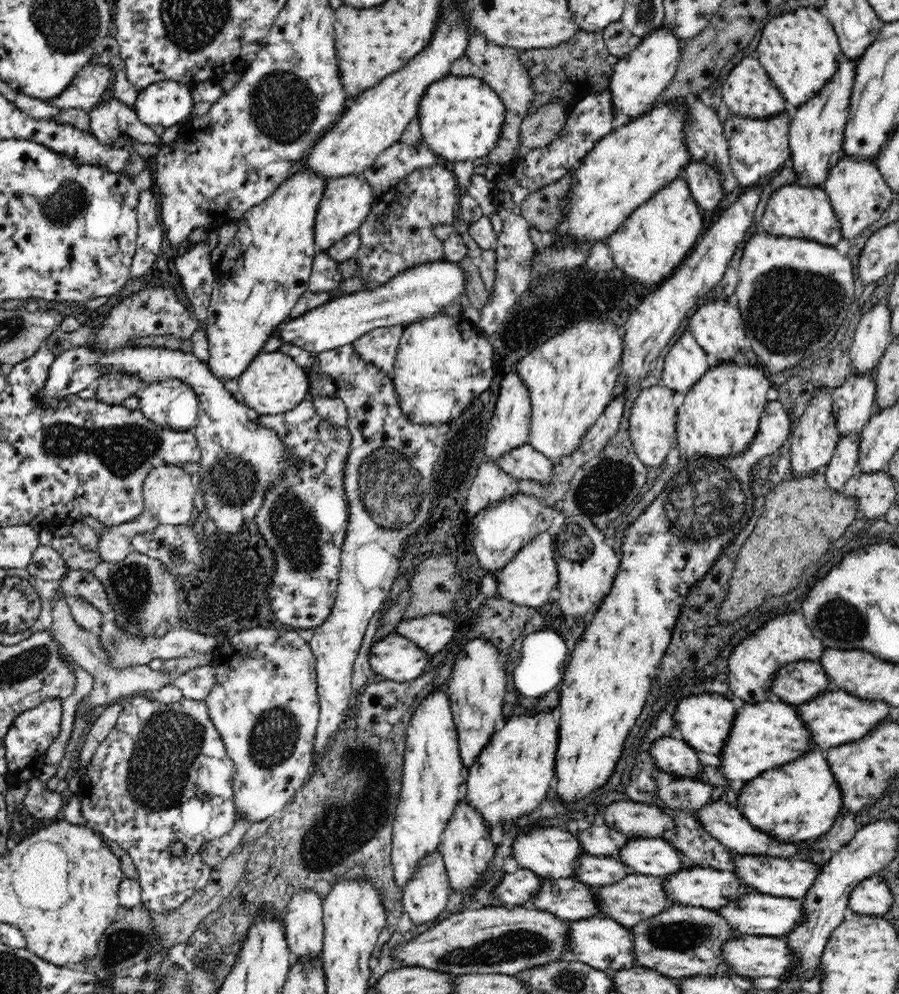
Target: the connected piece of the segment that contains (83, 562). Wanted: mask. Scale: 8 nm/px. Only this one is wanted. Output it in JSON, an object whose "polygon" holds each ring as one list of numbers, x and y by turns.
{"polygon":[[71,534,63,537,53,537,50,544,60,555,68,570,92,571,102,560,96,550,82,546,79,540]]}

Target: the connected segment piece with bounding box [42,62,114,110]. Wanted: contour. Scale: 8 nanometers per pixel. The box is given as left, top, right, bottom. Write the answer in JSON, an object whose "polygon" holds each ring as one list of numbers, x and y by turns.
{"polygon":[[90,62,78,70,62,94,42,101,59,109,90,110,109,94,113,74,114,69,109,64]]}

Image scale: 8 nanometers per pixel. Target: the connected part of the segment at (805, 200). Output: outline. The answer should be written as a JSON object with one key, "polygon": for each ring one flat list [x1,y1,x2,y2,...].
{"polygon":[[800,182,776,190,767,201,760,231,776,237,798,238,834,246,840,240,840,223,823,187,806,187]]}

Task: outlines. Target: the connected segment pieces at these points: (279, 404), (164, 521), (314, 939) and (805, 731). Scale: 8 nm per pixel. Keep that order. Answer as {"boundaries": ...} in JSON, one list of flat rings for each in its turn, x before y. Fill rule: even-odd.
{"boundaries":[[[279,350,258,354,237,379,237,384,244,404,253,413,264,416,284,414,304,402,309,394,307,374,288,354]],[[162,465,148,473,143,484,145,511,156,517,160,525,188,525,196,516,194,497,197,484,195,478,182,467]],[[314,891,292,897,285,920,285,937,295,961,320,959,323,951,323,902]],[[782,700,744,703,735,718,721,754,720,766,722,774,735,785,817,749,811,740,809,728,797,713,797,705,789,705]]]}

